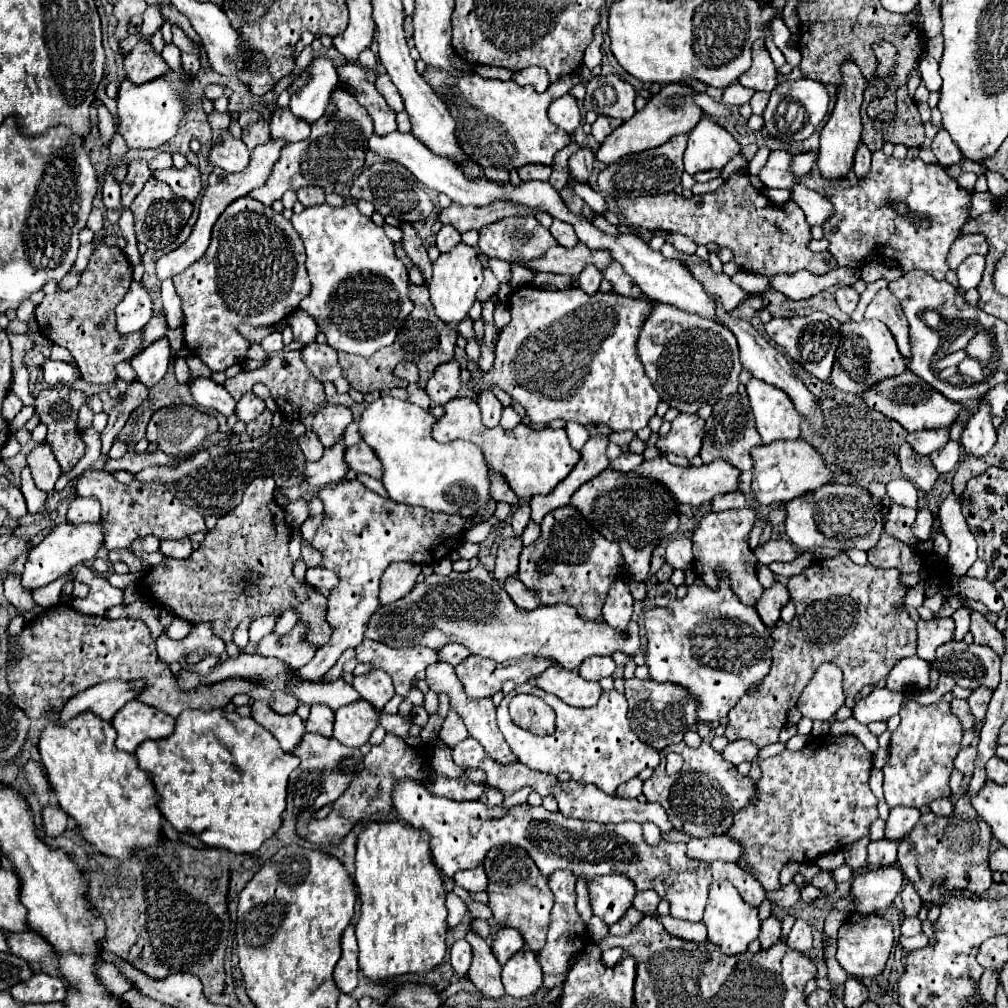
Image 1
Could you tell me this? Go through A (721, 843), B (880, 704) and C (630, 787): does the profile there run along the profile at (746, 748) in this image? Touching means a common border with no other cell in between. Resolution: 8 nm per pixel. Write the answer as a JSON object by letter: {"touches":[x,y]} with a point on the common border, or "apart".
{"A":"apart","B":"apart","C":"apart"}

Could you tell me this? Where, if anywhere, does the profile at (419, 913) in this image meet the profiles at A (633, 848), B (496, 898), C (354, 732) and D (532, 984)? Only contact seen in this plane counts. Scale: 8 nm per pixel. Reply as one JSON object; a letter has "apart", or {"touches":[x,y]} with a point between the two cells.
{"A":{"touches":[429,842]},"B":"apart","C":"apart","D":"apart"}

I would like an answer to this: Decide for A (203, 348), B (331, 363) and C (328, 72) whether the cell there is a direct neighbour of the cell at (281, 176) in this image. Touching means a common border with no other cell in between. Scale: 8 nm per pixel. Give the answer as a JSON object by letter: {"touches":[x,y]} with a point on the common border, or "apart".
{"A":{"touches":[259,201]},"B":"apart","C":{"touches":[331,92]}}

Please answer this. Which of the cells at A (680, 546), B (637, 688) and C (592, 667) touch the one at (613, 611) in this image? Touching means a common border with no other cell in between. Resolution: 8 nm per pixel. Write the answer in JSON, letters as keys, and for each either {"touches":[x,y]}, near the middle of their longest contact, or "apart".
{"A":"apart","B":"apart","C":"apart"}

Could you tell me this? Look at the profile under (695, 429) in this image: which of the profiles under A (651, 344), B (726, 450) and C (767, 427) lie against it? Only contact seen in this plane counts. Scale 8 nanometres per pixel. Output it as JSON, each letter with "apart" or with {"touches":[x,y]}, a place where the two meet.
{"A":{"touches":[688,413]},"B":{"touches":[702,438]},"C":"apart"}

